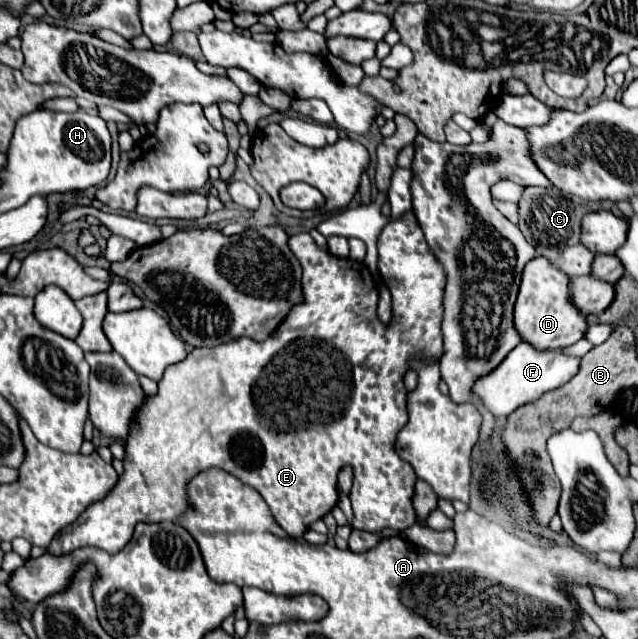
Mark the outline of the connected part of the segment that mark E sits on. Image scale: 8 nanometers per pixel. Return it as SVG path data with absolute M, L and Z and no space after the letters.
M414 213L410 215L402 215L400 219L388 223L382 233L378 235L378 269L382 271L384 283L392 293L392 303L394 303L394 321L390 325L384 325L378 321L377 305L379 300L379 291L376 287L376 282L373 279L369 269L359 262L351 262L350 259L343 259L330 255L328 251L320 249L314 239L308 233L298 233L290 237L290 249L298 255L298 261L302 263L302 289L304 289L304 301L300 305L294 307L294 311L290 311L286 315L286 319L280 323L280 327L264 341L252 341L250 337L240 337L232 343L224 343L220 347L196 347L192 349L184 361L170 365L162 379L158 381L158 391L156 395L146 395L144 403L140 403L140 411L136 411L136 417L132 419L130 425L130 433L126 437L126 457L124 457L124 473L118 477L116 485L106 493L104 499L94 501L90 507L86 507L86 511L80 515L80 519L68 527L64 527L62 531L58 531L54 535L54 539L50 541L50 545L46 547L48 555L68 555L80 547L96 547L108 553L118 553L130 539L132 539L132 531L136 527L136 523L140 521L148 521L148 523L156 523L156 521L176 521L178 515L186 509L186 483L204 469L210 467L222 467L224 471L236 475L238 479L242 479L242 483L248 483L250 487L254 487L264 501L268 503L274 519L278 521L278 525L294 539L302 539L302 535L306 533L306 529L310 529L310 525L318 519L322 519L326 513L330 513L336 505L338 505L338 473L342 467L350 465L354 469L354 485L352 485L349 493L350 501L352 501L352 509L354 509L354 529L364 529L364 531L372 531L372 533L380 533L382 529L394 529L394 531L404 531L406 527L414 525L416 513L412 509L412 493L414 493L414 483L416 483L416 475L412 471L410 463L400 461L400 457L394 451L394 441L398 431L404 427L404 423L408 421L408 413L406 413L406 387L402 383L404 373L410 369L408 359L414 353L426 353L430 357L440 357L442 355L442 333L440 333L440 319L442 319L442 291L444 291L444 269L442 265L436 261L436 257L432 255L424 233L414 217Z

